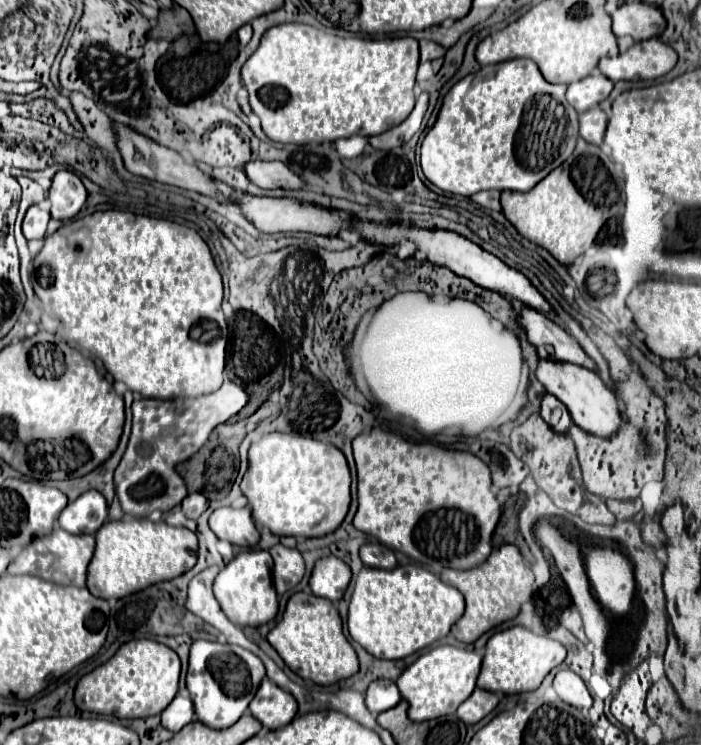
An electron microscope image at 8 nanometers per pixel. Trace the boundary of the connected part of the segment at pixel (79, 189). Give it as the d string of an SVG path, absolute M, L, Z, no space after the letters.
M63 169L53 177L53 185L49 189L49 201L51 201L51 217L59 221L73 219L83 203L87 199L87 189L83 187L81 179Z

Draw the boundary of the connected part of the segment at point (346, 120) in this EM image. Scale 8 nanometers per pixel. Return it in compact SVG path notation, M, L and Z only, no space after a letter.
M283 23L267 29L259 49L241 69L243 85L249 91L253 113L261 119L265 135L279 143L335 141L351 135L379 135L399 125L415 105L415 73L419 63L419 42L413 37L361 39L337 37L303 23Z

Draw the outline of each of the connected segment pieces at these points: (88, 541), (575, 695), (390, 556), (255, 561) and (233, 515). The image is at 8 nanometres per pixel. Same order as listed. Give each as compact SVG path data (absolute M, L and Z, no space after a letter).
M55 527L51 535L31 541L21 555L9 565L9 575L35 575L39 579L47 579L57 585L75 585L85 587L87 581L87 565L93 557L95 549L95 537L93 535L73 535L63 531L61 527Z
M559 671L553 679L553 687L561 701L565 701L577 709L589 709L593 703L591 695L587 691L587 685L573 671Z
M365 543L361 547L361 561L367 567L379 567L379 569L393 569L397 565L395 553L379 543Z
M263 549L243 551L231 563L227 563L213 583L213 593L225 611L225 615L239 627L259 627L275 619L279 611L277 593L271 581L271 555Z
M219 507L209 517L211 531L231 545L239 547L255 547L259 543L259 531L251 519L251 509L233 509L233 507Z

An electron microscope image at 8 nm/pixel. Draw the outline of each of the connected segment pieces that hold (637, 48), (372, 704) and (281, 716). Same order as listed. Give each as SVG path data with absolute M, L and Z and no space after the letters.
M624 36L617 43L619 55L599 61L599 71L611 81L657 79L677 63L677 53L657 37L635 42L631 36Z
M379 679L379 681L373 681L367 687L365 705L375 715L379 715L379 713L395 707L399 701L401 701L401 693L399 693L399 689L397 689L397 685L393 681Z
M263 679L257 695L253 697L249 711L267 729L285 727L297 713L297 701L291 693L279 689L269 679Z

